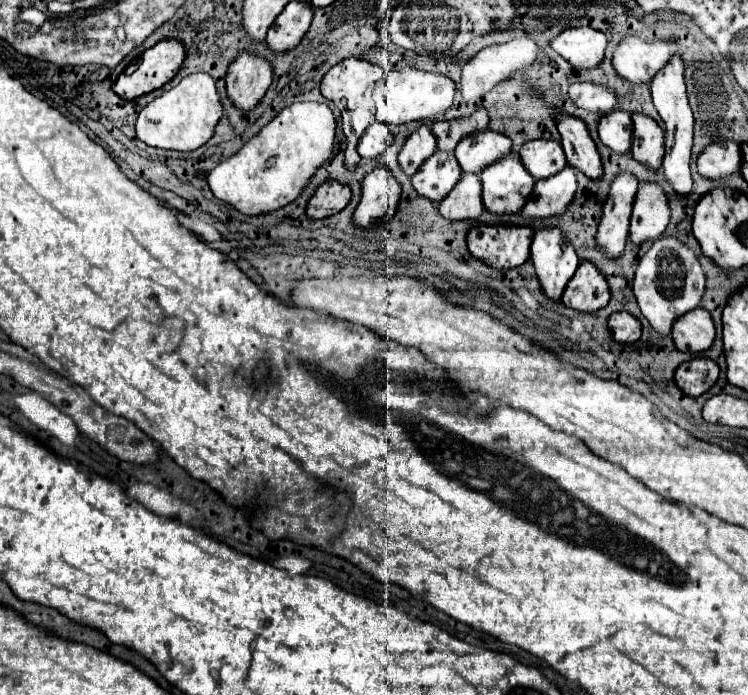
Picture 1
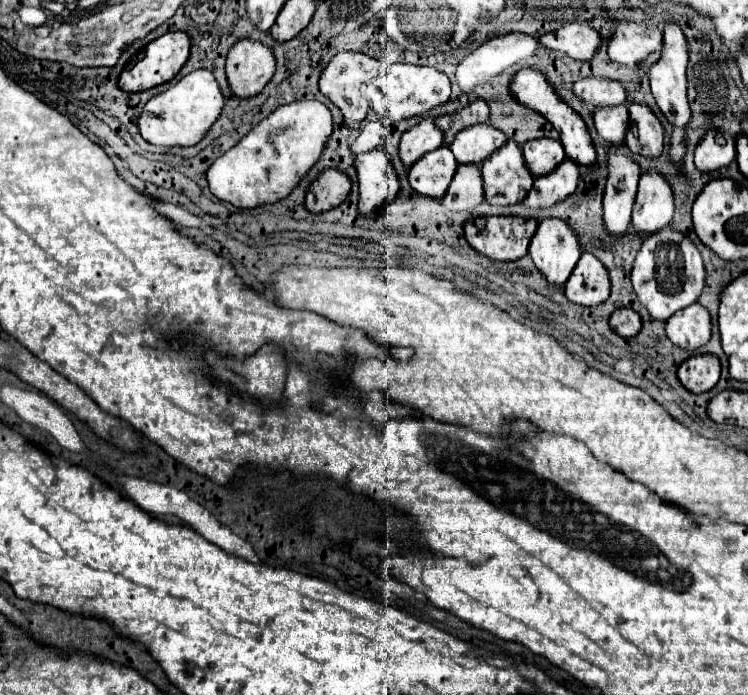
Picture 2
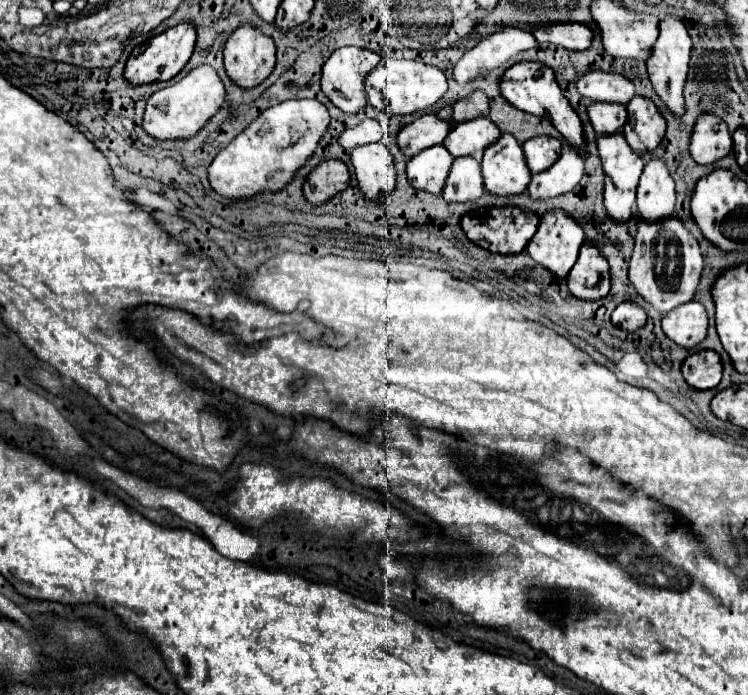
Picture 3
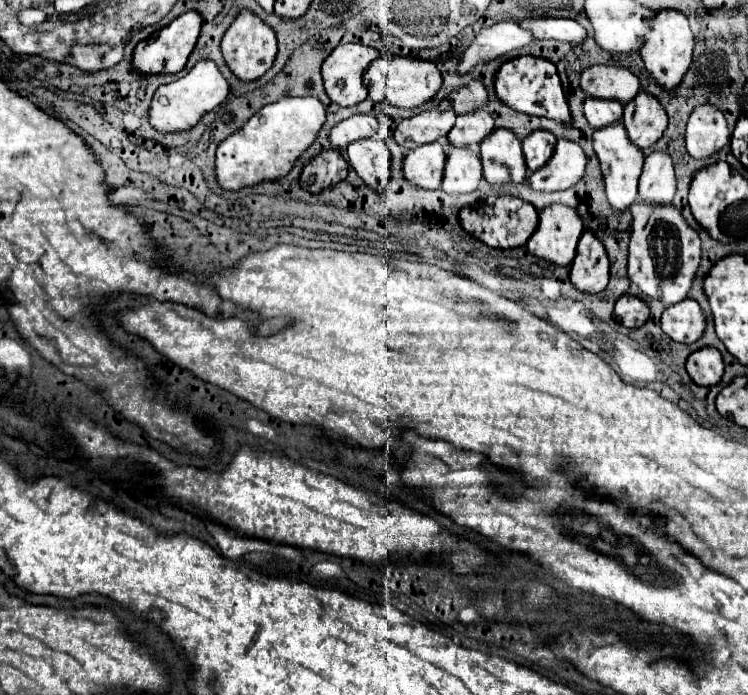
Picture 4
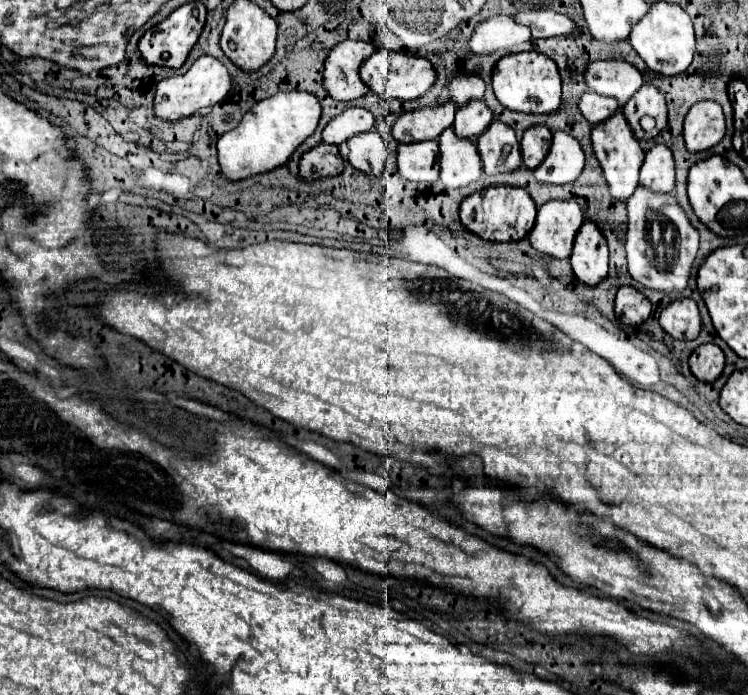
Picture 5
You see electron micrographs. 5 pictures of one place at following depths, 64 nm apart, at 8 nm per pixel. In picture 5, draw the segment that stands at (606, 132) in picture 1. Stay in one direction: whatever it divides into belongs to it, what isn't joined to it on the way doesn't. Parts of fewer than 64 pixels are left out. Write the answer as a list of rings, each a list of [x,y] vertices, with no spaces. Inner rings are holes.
[[[584,92],[584,94],[580,96],[578,108],[580,108],[582,116],[584,116],[592,126],[596,126],[596,124],[600,124],[602,120],[610,118],[620,106],[618,106],[618,102],[612,100],[612,98],[600,98],[600,96],[594,94],[594,92]]]

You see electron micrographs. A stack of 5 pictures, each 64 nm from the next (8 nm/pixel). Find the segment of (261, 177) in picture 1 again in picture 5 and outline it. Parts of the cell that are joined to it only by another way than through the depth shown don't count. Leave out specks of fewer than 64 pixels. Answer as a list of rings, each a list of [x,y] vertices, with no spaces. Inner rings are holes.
[[[278,90],[276,94],[258,100],[252,110],[244,114],[240,124],[224,132],[218,138],[218,162],[222,174],[228,180],[242,180],[246,176],[268,172],[276,166],[282,166],[292,152],[304,142],[318,126],[320,120],[320,102],[316,96],[300,90]]]

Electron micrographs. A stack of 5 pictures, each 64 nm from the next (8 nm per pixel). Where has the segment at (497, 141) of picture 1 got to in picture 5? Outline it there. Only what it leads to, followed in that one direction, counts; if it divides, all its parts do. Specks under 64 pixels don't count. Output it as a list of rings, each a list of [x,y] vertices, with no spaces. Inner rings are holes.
[[[472,100],[472,104],[464,104],[464,108],[456,110],[454,118],[454,130],[462,138],[478,136],[488,124],[492,122],[492,110],[478,100]]]

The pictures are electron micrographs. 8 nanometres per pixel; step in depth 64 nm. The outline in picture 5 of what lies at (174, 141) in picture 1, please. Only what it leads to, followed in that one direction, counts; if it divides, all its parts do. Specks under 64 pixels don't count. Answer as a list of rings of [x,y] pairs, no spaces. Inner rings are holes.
[[[204,54],[190,66],[190,70],[186,74],[178,74],[178,76],[160,80],[156,98],[154,98],[154,112],[156,112],[156,116],[170,120],[170,122],[184,118],[184,116],[192,116],[202,108],[222,102],[226,98],[226,94],[230,92],[230,86],[232,86],[232,78],[230,78],[228,68],[218,58]]]

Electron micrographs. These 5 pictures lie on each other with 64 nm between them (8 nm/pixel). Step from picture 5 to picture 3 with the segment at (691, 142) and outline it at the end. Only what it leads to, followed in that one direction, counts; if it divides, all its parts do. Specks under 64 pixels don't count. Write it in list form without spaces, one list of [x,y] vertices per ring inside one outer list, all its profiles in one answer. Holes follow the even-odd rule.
[[[698,116],[692,136],[690,136],[690,154],[698,164],[710,164],[732,150],[732,136],[722,120],[716,116]]]

